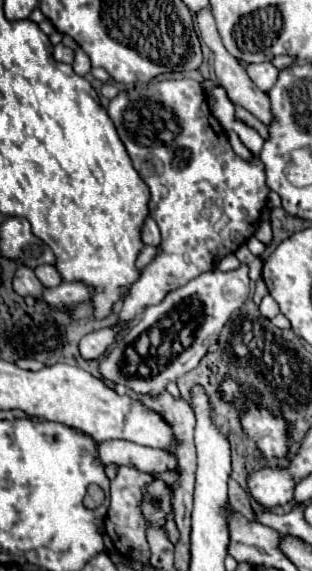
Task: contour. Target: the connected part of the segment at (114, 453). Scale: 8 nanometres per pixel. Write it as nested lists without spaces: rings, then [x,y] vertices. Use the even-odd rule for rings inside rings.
[[[127,440],[99,442],[97,450],[99,450],[99,458],[103,460],[105,466],[127,464],[127,466],[135,466],[137,470],[149,472],[155,476],[179,470],[179,462],[173,452],[149,448],[149,446],[139,446],[139,444],[133,444]]]

